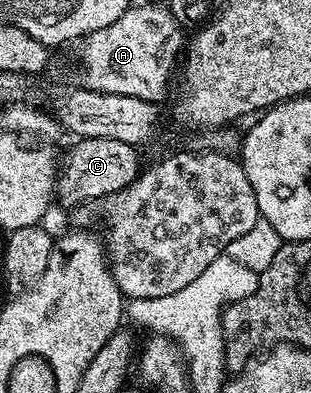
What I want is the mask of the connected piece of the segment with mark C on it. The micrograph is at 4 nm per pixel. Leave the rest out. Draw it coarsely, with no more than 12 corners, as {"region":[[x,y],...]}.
{"region":[[78,139],[61,156],[56,199],[74,207],[140,174],[139,148]]}

